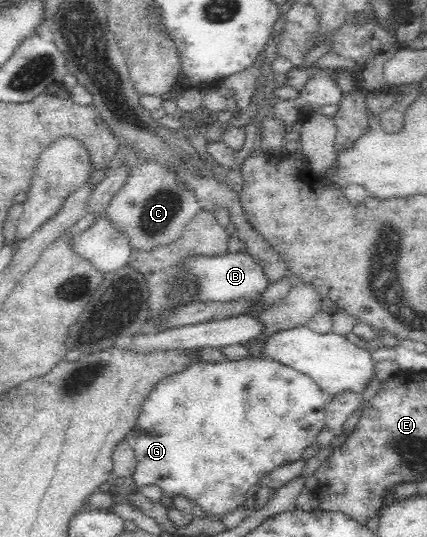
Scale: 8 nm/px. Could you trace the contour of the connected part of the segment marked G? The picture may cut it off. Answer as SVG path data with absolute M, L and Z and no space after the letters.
M249 355L239 359L189 363L182 371L153 383L142 396L136 411L131 438L137 487L157 485L163 492L193 499L214 519L237 509L248 489L257 485L277 467L299 461L307 447L315 444L316 435L326 425L324 412L328 397L321 387L298 369L289 367L279 358Z

